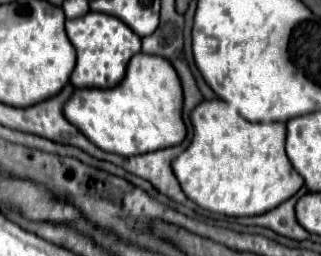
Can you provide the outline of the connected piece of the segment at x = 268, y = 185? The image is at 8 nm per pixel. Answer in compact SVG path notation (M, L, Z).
M204 100L190 112L190 122L194 128L194 138L190 146L178 154L172 162L174 176L178 178L184 194L196 202L200 208L224 216L258 216L264 214L278 204L286 202L290 196L294 196L304 180L296 170L292 168L286 152L284 152L284 140L286 140L286 124L274 122L274 124L252 124L246 120L238 120L232 116L228 104L224 100Z

